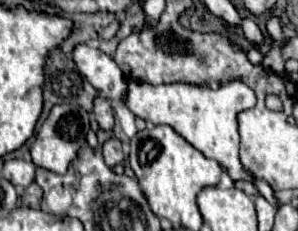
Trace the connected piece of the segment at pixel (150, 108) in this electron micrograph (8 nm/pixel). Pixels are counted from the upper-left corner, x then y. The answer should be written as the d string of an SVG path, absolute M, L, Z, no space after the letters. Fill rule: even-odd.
M130 79L124 103L136 117L142 117L148 123L170 125L206 157L216 159L230 179L252 181L238 157L238 113L252 109L256 103L256 95L242 81L230 81L220 89L212 91L208 87L196 87L186 83L150 85Z

